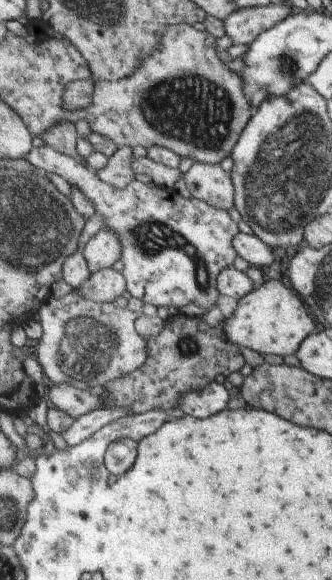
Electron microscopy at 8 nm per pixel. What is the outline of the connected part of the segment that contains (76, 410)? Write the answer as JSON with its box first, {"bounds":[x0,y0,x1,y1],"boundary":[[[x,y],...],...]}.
{"bounds":[48,385,103,419],"boundary":[[[52,385],[48,391],[51,402],[62,412],[66,412],[70,417],[78,419],[96,408],[100,408],[102,404],[100,396],[103,389],[76,389],[71,385]]]}

